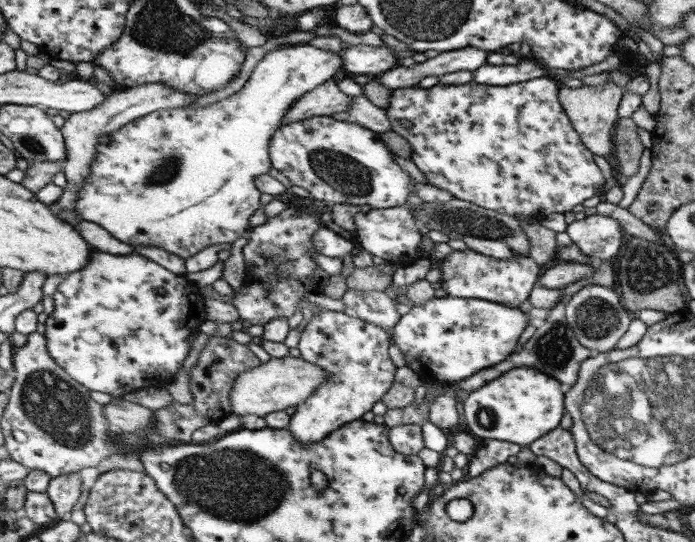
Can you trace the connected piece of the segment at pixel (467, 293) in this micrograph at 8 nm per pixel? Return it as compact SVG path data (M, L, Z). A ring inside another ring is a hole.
M468 249L447 254L440 266L441 279L438 283L447 296L480 298L495 304L503 304L507 308L519 308L519 305L528 298L529 292L536 286L542 271L528 254L515 256L509 260L497 260Z

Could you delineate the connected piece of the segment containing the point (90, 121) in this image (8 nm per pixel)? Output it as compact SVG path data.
M149 82L134 86L133 88L113 90L95 108L70 113L68 118L64 120L61 128L65 147L62 172L65 176L66 184L62 188L60 197L47 206L48 209L57 217L62 216L64 212L74 211L78 190L80 186L83 186L84 178L88 177L92 160L95 158L94 146L97 144L97 136L100 134L110 135L119 127L132 120L141 118L156 110L165 110L187 105L195 98L197 96L194 96L194 94L181 92L180 90L176 90L176 88L165 86L160 82Z

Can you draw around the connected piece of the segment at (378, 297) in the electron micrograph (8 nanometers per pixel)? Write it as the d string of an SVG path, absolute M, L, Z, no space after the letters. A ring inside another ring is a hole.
M347 289L340 300L345 305L345 314L379 326L383 330L394 327L400 318L396 312L397 299L383 291Z

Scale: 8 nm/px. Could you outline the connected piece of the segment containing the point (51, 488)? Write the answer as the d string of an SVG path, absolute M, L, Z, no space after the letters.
M67 473L48 480L46 493L52 502L57 519L67 518L71 506L75 504L81 494L81 481L82 478L77 473Z

